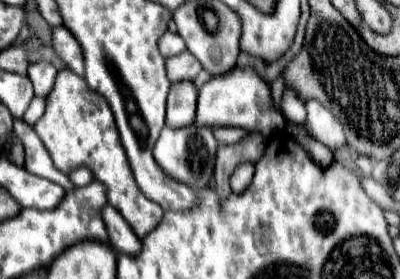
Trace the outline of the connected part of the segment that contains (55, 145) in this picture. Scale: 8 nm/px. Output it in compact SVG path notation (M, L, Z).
M70 69L58 71L54 89L46 97L46 111L36 121L34 129L58 171L68 175L78 167L88 167L98 181L104 181L104 185L108 185L110 205L120 211L124 219L128 219L128 225L132 225L138 237L144 237L148 229L160 223L164 211L160 205L144 197L144 193L138 189L128 159L124 155L124 147L120 143L116 121L108 101L100 97L100 93L88 89L84 77L72 73Z

